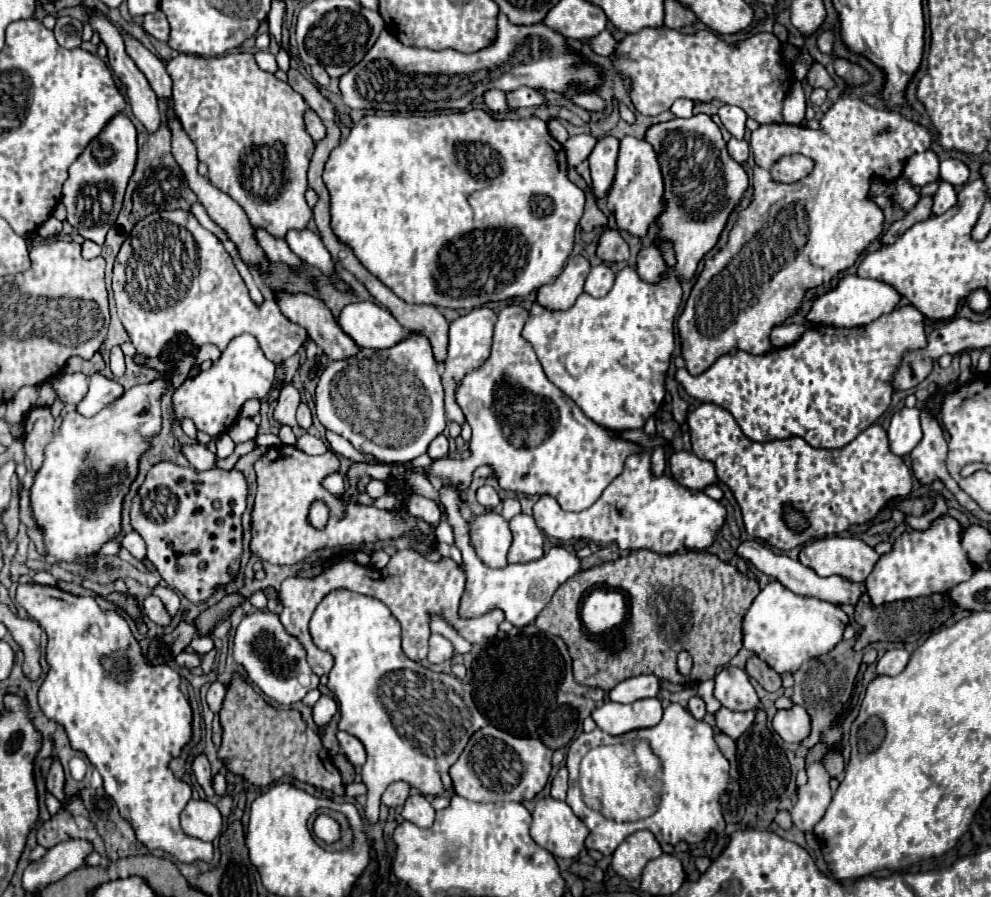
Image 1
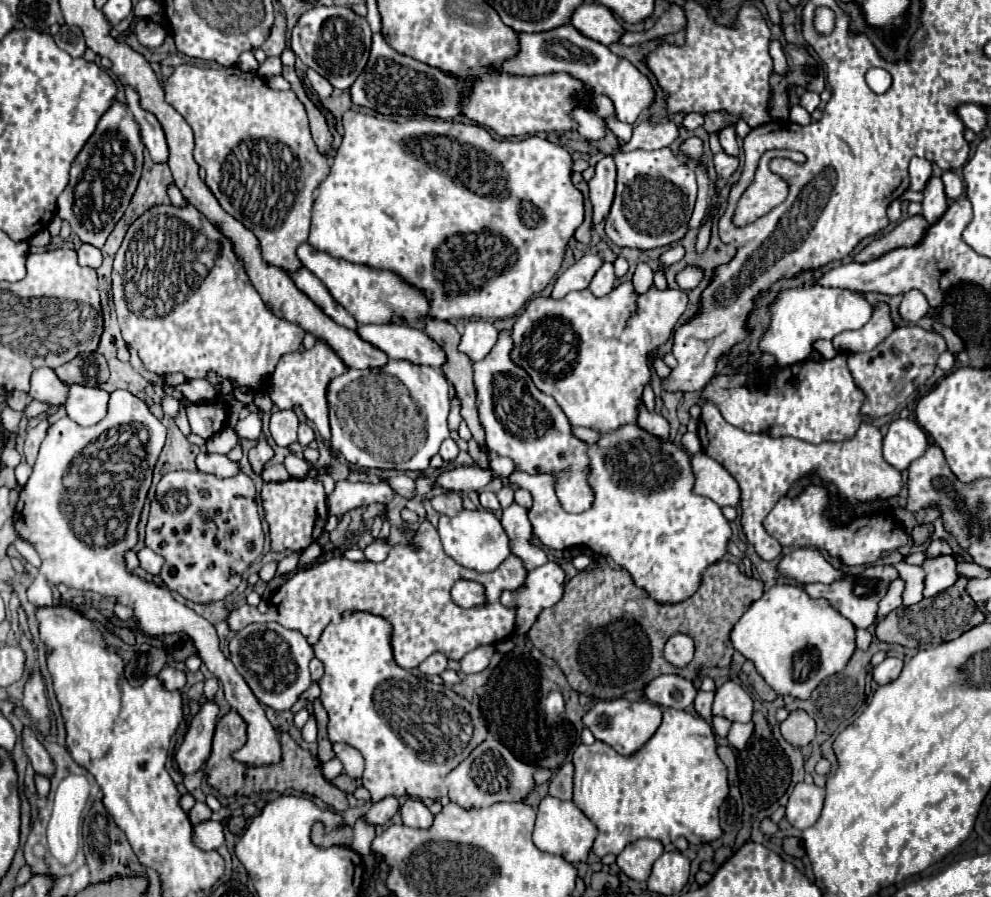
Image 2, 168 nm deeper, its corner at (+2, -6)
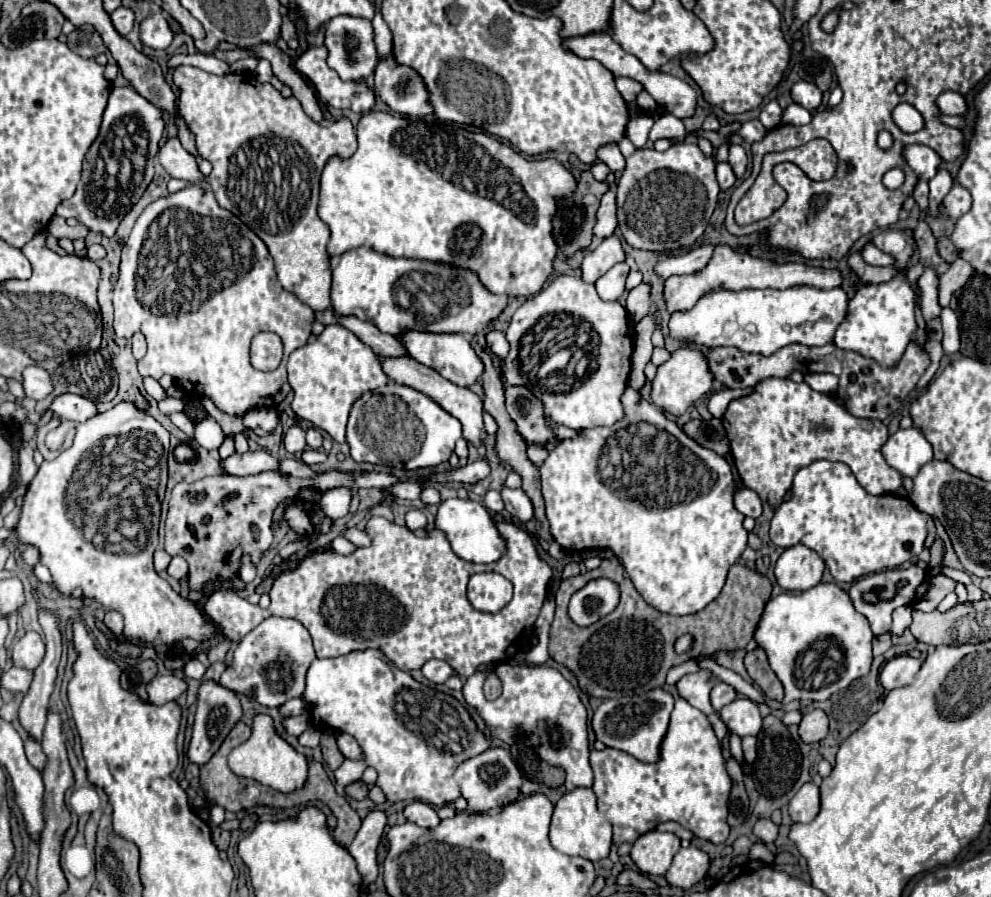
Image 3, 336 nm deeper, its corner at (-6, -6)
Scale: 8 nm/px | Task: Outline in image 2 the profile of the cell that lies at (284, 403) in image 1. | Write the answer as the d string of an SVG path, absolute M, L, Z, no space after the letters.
M293 409L277 411L271 415L271 437L279 447L289 447L297 441L297 415Z

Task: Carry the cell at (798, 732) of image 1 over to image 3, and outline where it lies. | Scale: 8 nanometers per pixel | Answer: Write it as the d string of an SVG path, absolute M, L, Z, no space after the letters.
M813 709L803 715L799 723L799 737L805 743L819 743L827 737L825 733L825 713L821 709Z

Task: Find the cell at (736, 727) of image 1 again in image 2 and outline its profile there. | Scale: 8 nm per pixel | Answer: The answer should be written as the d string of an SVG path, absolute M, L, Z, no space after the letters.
M733 723L727 739L729 739L731 747L735 747L735 749L741 751L741 749L747 745L751 733L753 733L753 723L747 723L747 725L743 725L743 723Z

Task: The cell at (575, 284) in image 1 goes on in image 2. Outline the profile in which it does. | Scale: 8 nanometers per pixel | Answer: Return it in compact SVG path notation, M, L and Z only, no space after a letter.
M585 253L579 261L575 261L575 265L571 265L557 281L553 287L551 297L565 297L571 291L581 291L587 289L593 275L597 273L597 269L601 267L603 259L597 253Z

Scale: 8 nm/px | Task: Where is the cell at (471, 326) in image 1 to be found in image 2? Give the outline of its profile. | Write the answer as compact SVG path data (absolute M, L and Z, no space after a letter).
M469 321L463 329L459 351L467 353L473 361L481 361L497 343L499 331L487 321Z

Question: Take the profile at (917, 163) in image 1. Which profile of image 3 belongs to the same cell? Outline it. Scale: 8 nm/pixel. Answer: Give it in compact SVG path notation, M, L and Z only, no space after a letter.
M909 145L905 147L905 161L919 179L929 181L939 171L941 157L925 145Z

